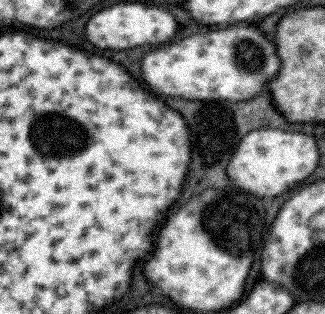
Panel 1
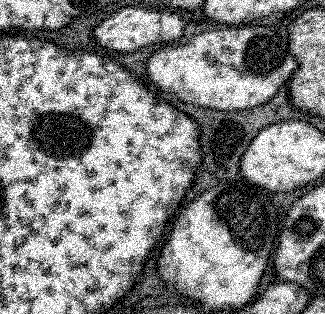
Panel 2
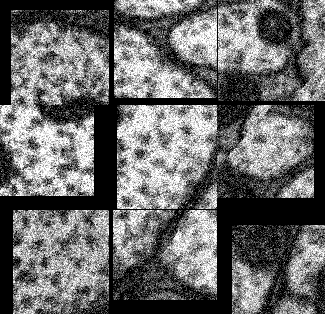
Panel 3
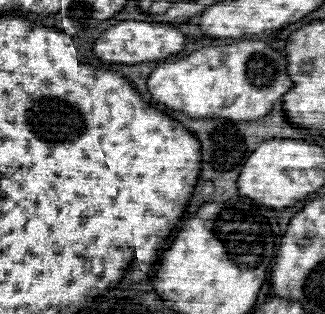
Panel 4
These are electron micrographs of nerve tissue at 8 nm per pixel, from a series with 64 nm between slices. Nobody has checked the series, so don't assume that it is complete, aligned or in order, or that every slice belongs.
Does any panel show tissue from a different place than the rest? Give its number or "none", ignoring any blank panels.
none

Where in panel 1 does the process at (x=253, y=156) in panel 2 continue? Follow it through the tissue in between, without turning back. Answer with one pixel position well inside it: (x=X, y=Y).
(x=268, y=162)

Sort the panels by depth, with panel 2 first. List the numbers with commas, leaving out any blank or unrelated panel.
2, 4, 3, 1

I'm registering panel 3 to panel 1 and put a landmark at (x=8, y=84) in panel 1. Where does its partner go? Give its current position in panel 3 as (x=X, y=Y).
(x=39, y=71)

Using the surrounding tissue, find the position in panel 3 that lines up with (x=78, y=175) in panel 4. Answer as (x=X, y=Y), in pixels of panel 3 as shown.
(x=89, y=152)

